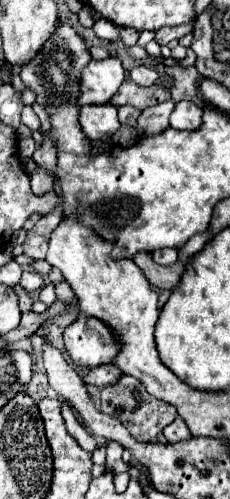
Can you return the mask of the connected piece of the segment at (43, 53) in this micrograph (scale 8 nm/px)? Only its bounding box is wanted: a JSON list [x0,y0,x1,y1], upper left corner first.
[20,22,94,154]

